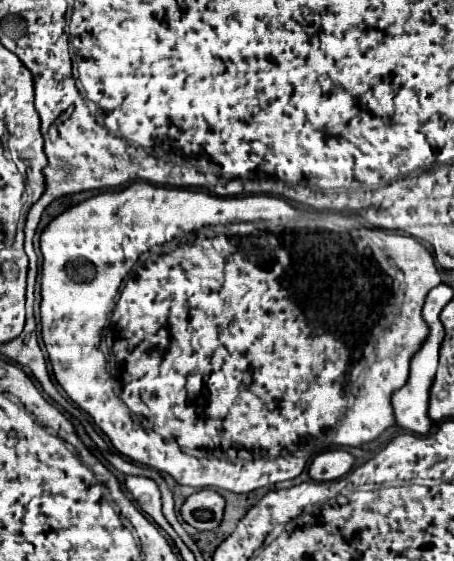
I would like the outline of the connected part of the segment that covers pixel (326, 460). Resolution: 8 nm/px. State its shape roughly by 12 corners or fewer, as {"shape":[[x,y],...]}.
{"shape":[[325,451],[309,467],[315,481],[347,475],[355,457],[347,451]]}

